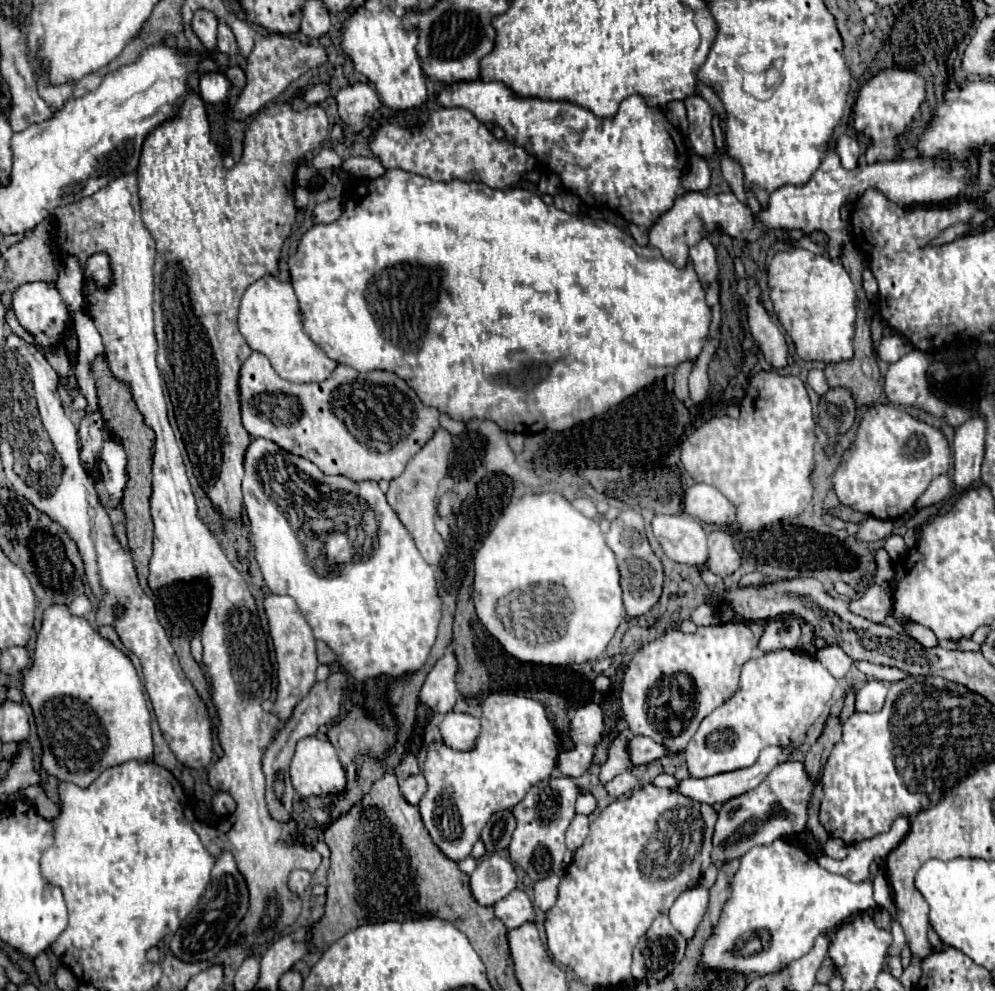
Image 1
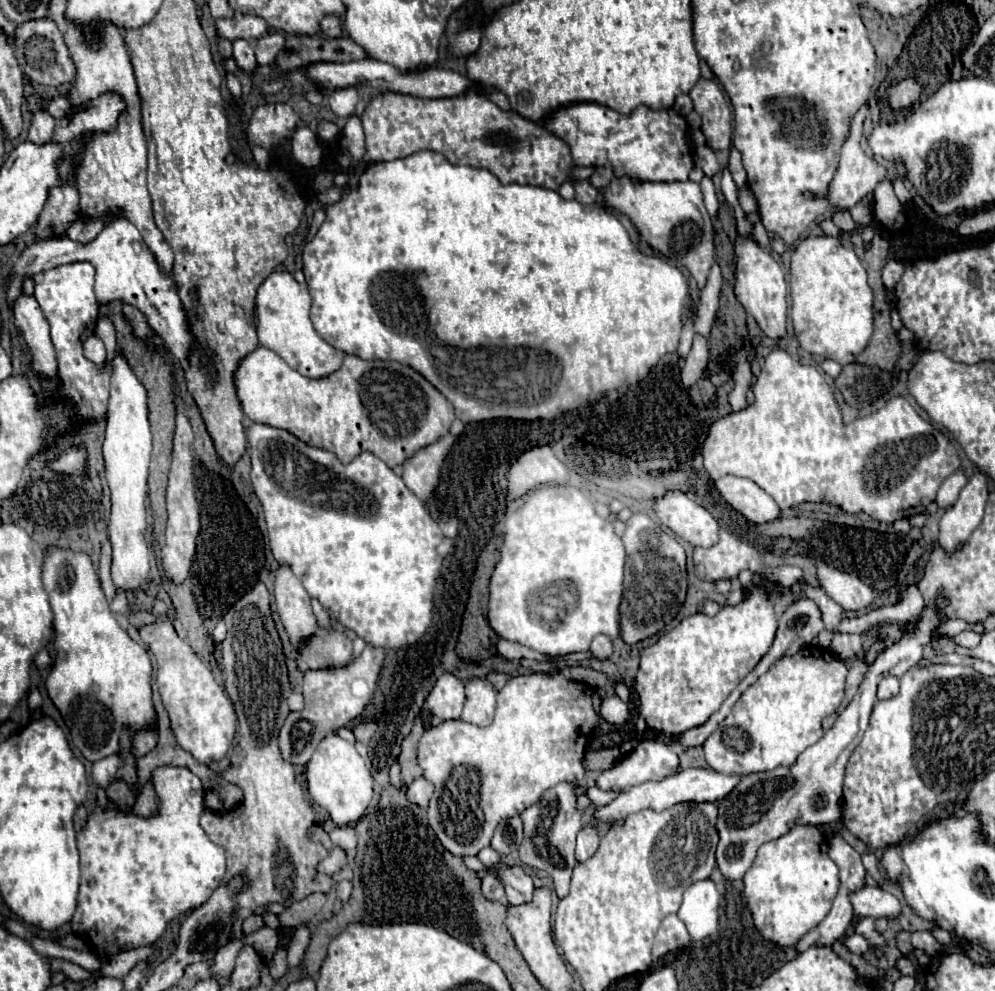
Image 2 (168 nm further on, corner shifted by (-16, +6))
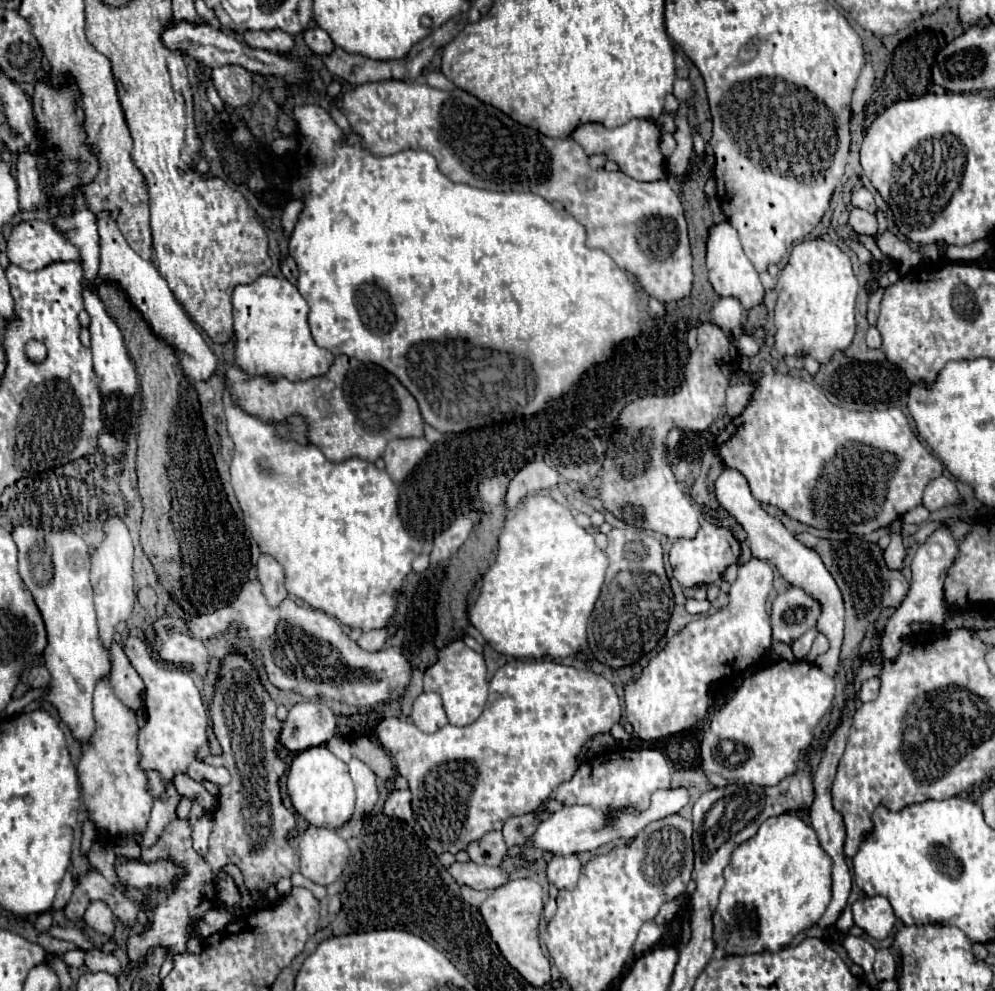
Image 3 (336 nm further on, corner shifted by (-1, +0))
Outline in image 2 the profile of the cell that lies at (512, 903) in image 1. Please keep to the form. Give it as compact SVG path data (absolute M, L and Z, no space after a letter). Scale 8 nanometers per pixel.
M494 864L486 870L480 870L480 872L500 872L500 882L504 884L506 888L506 898L508 898L508 904L524 904L528 900L532 900L532 892L534 892L534 882L532 878L522 870L522 866L516 866L516 864Z

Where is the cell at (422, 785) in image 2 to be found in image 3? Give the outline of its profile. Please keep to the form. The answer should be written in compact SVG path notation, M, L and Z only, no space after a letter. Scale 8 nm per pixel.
M395 790L387 798L383 812L387 816L393 816L393 818L399 818L399 820L411 820L413 818L413 812L411 812L411 792L409 790Z

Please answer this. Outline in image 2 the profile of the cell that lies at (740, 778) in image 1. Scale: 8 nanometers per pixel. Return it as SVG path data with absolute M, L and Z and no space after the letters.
M686 768L680 770L676 776L670 776L666 780L660 782L644 782L638 786L632 786L628 792L618 794L610 804L598 806L592 812L592 820L598 822L606 822L606 824L616 824L624 818L628 818L634 812L640 812L644 808L652 808L654 812L662 812L666 808L672 808L674 804L680 802L716 802L722 800L736 784L738 784L740 776L728 776L728 774L720 774L716 770L706 770L706 768Z

